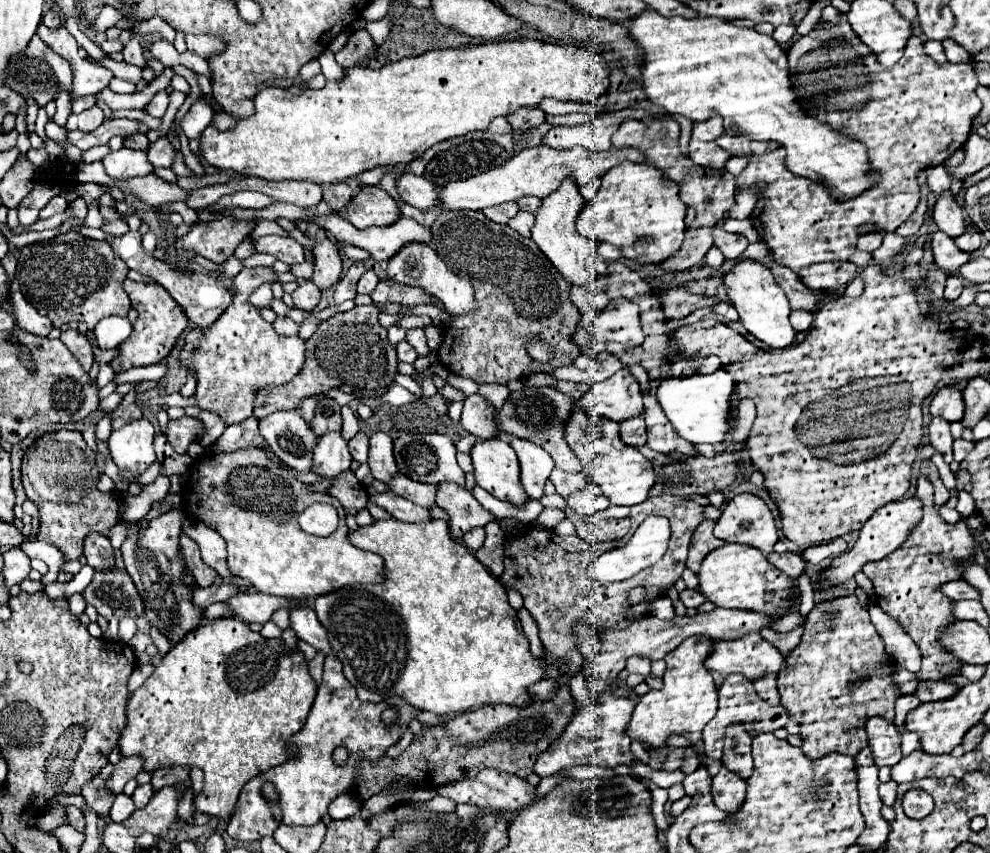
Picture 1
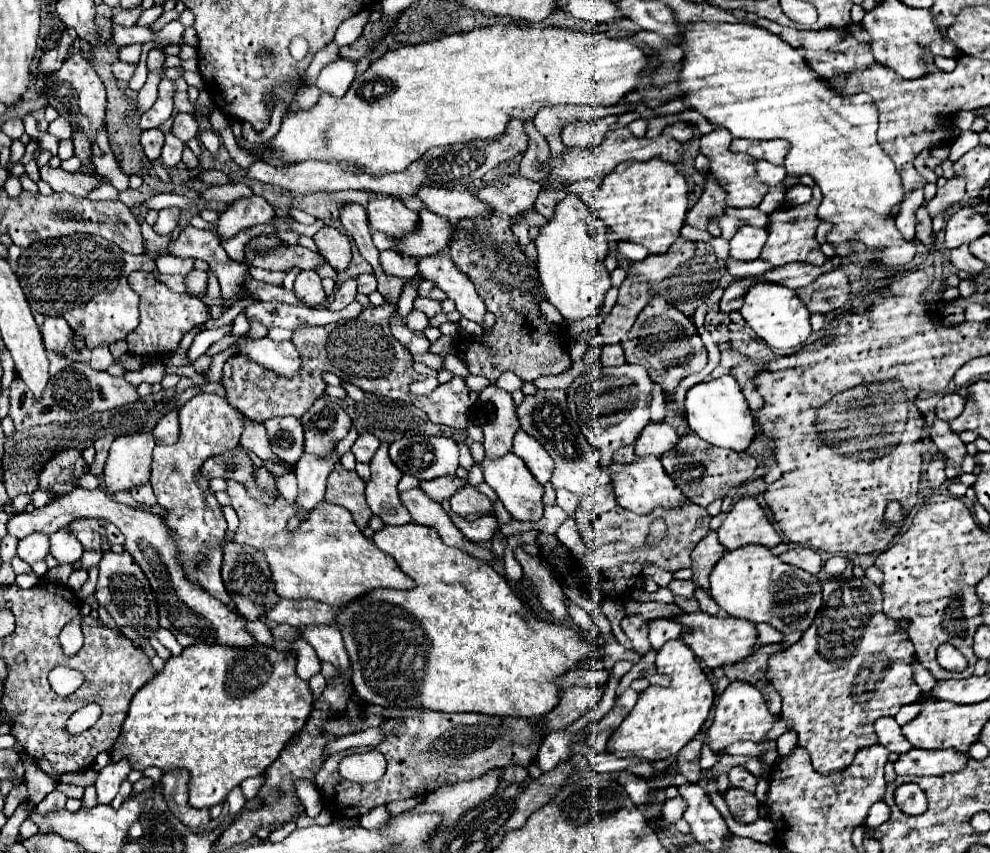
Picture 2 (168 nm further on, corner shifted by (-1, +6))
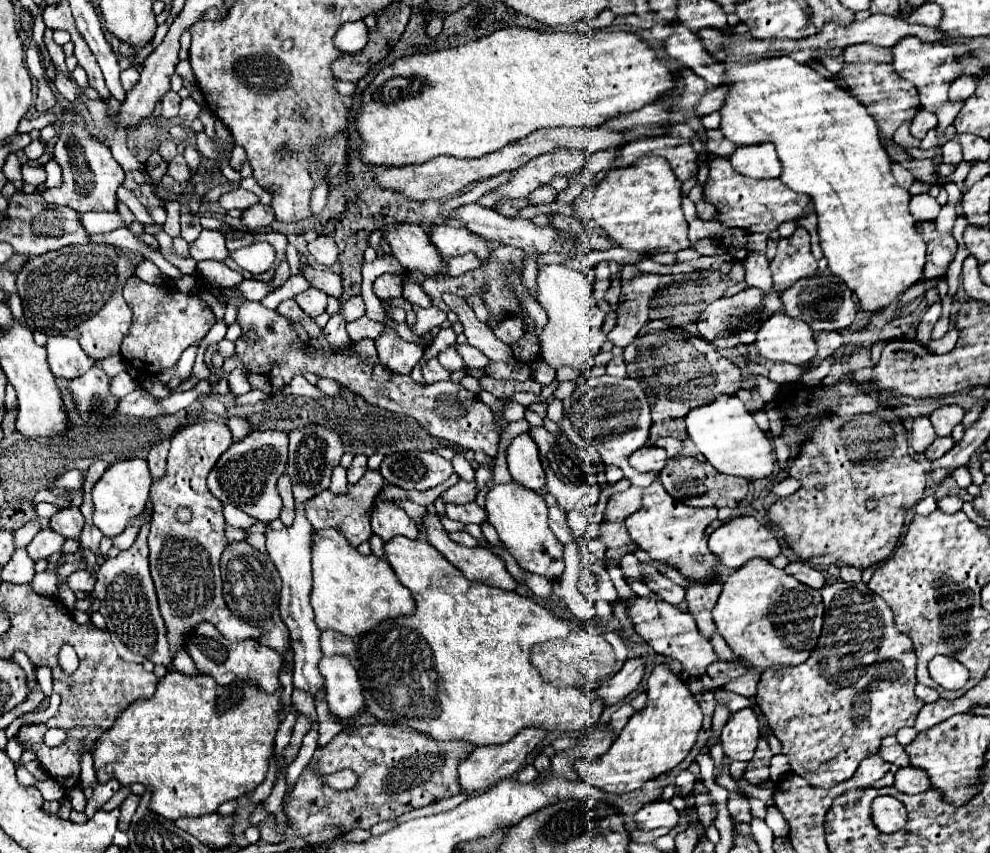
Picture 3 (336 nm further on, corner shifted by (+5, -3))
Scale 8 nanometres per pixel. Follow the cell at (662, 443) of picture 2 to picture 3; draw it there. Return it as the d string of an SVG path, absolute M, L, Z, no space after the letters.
M642 447L630 455L630 465L638 471L660 471L666 465L666 451L662 447Z

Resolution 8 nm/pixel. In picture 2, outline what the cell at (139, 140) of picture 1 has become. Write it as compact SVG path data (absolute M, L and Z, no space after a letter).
M160 128L142 132L142 146L144 146L144 152L146 152L146 156L150 160L158 160L160 158L162 144L164 144L164 132Z

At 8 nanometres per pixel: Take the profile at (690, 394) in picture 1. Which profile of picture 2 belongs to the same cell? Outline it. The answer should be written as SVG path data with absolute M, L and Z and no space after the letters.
M722 376L718 380L710 380L710 382L692 386L686 394L684 410L686 410L686 420L688 420L690 428L712 446L730 448L734 452L746 452L746 448L758 436L756 418L754 418L752 410L748 408L742 388L738 386L734 376Z

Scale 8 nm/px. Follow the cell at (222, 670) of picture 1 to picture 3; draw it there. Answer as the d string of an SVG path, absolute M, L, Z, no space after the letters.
M172 669L158 681L152 699L138 699L136 705L130 705L120 715L120 721L96 741L96 749L92 751L96 777L100 783L110 781L114 775L122 785L142 783L152 787L154 797L150 809L170 821L214 813L222 803L242 797L266 779L280 725L278 717L284 713L280 695L282 687L274 693L266 693L252 681L242 687L218 685L212 675L184 675Z

